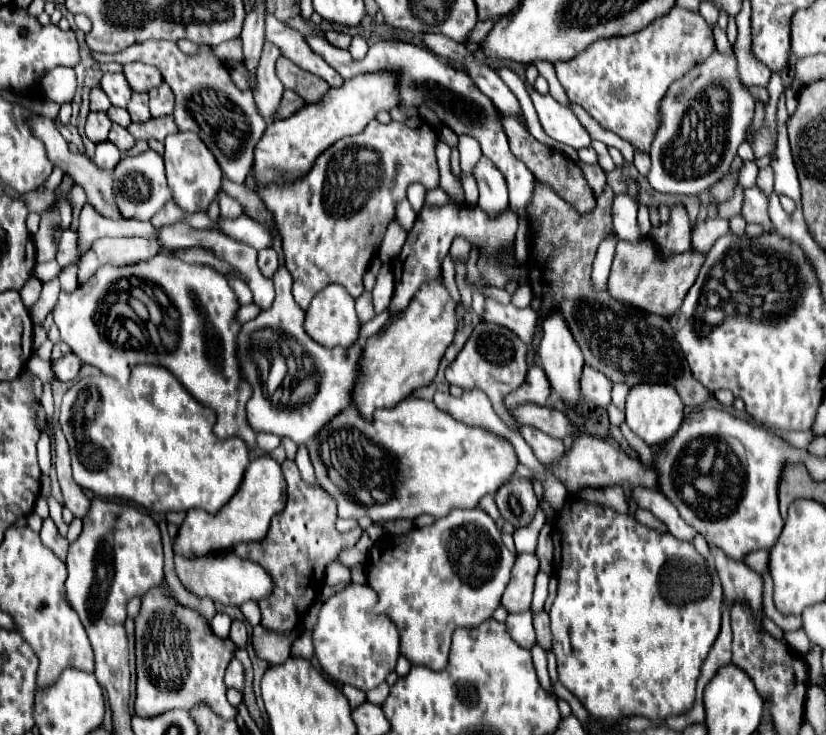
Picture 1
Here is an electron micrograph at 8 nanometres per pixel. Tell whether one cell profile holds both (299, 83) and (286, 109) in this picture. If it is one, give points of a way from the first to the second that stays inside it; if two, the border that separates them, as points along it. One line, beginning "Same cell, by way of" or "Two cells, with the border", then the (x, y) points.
Two cells, with the border (285, 90), (294, 91), (294, 93), (300, 95), (300, 97), (304, 99), (304, 101), (307, 104)

